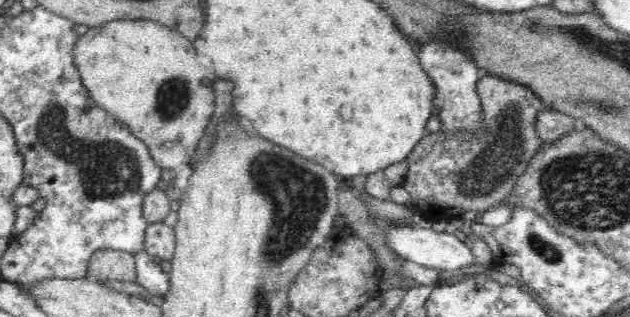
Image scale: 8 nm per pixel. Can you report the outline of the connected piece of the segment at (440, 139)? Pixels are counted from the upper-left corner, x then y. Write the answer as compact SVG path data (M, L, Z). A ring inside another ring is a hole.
M488 76L478 81L476 90L481 107L481 117L477 123L470 127L457 127L452 131L439 130L426 134L407 158L409 169L402 185L410 193L410 206L431 223L438 220L449 222L460 218L467 210L474 210L481 215L503 204L544 143L537 131L537 117L542 104L530 90Z

